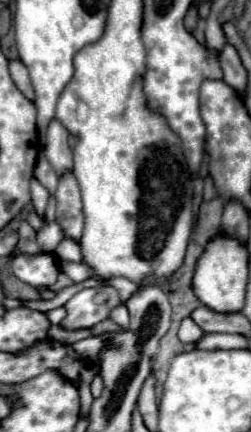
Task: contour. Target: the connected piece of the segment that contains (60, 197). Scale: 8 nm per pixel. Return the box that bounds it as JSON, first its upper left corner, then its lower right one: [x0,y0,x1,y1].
[57,171,83,239]

